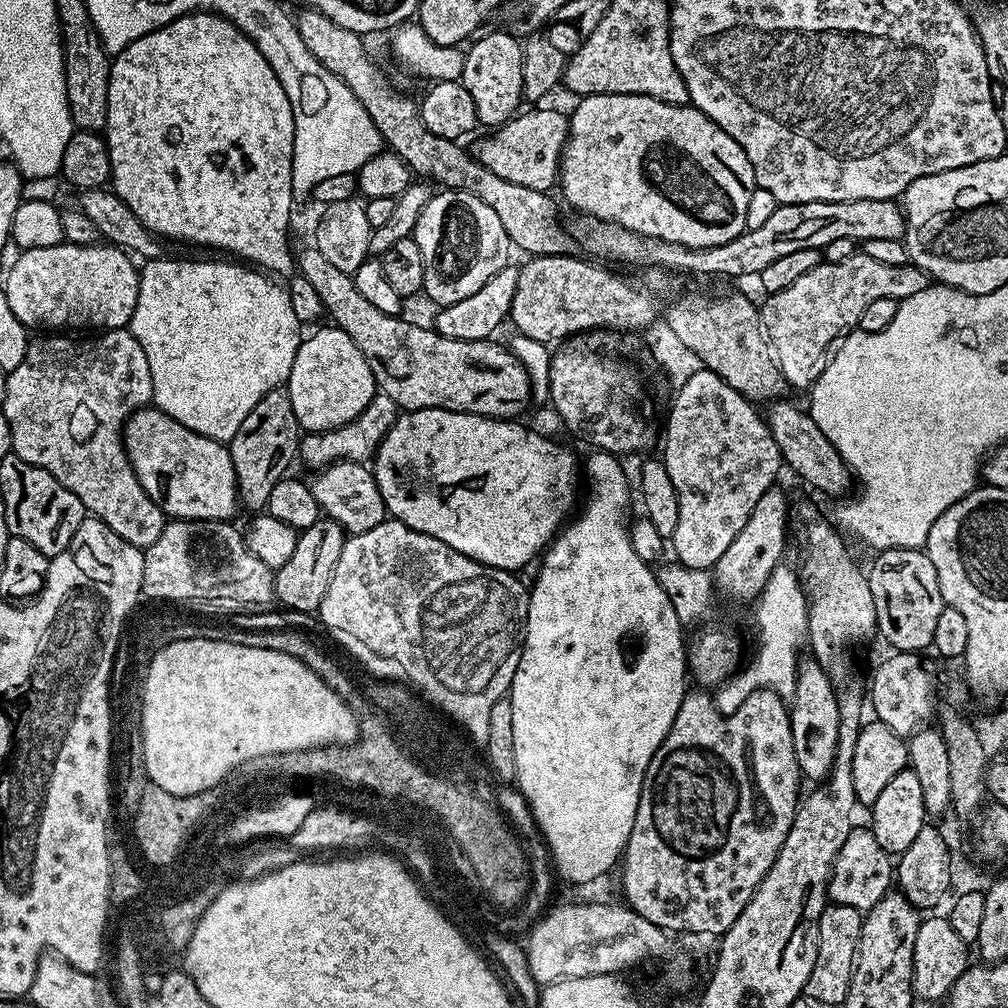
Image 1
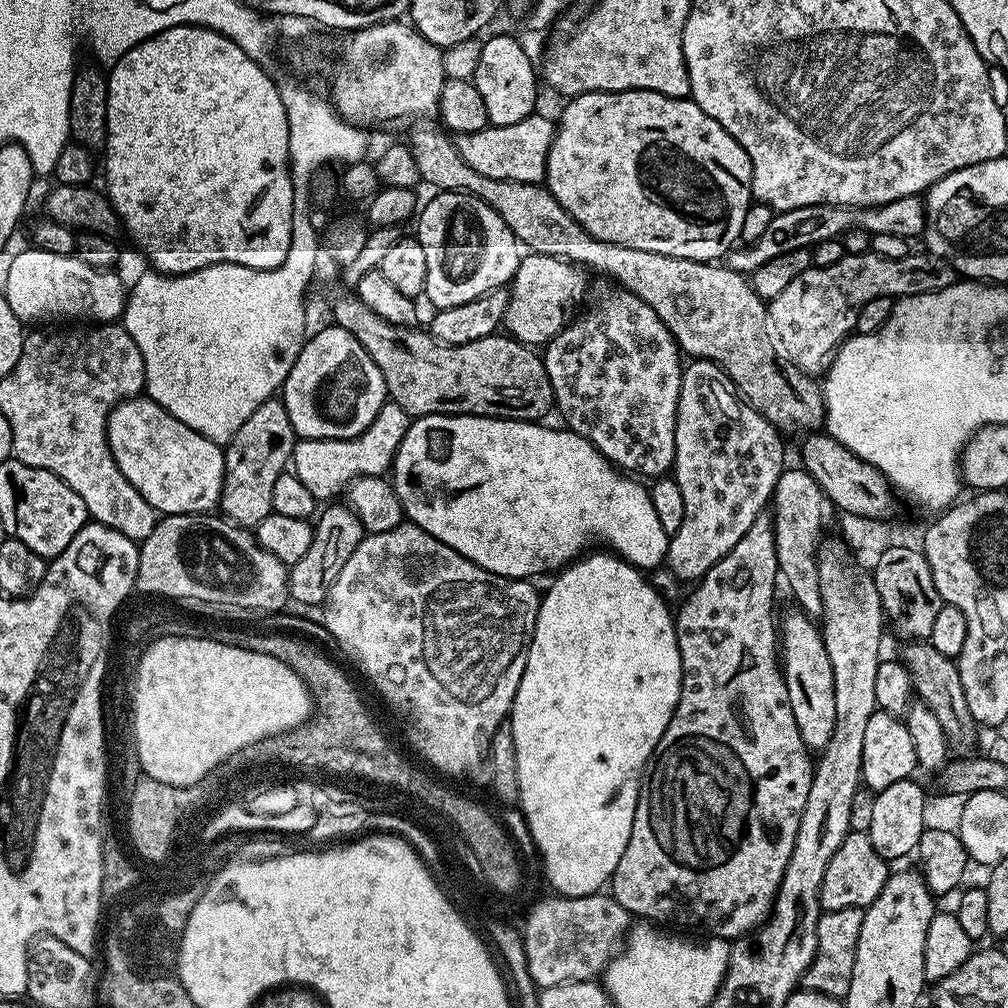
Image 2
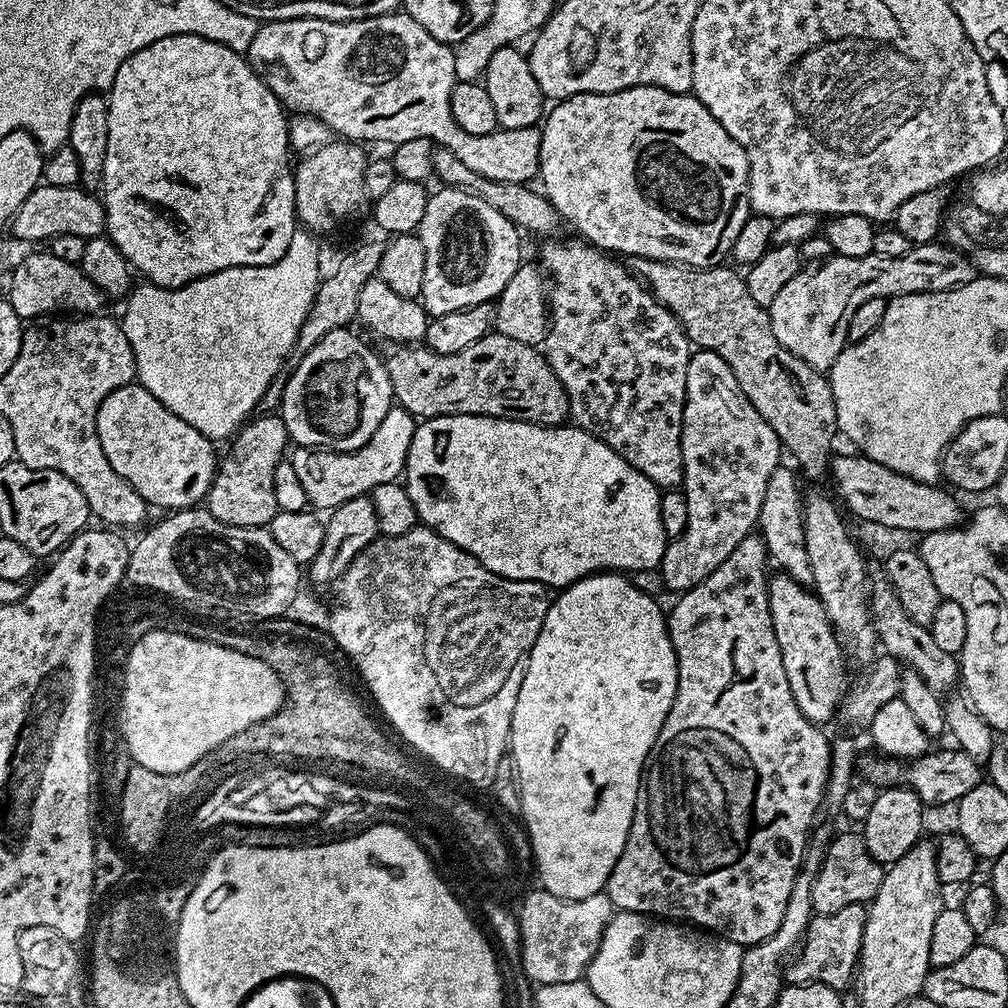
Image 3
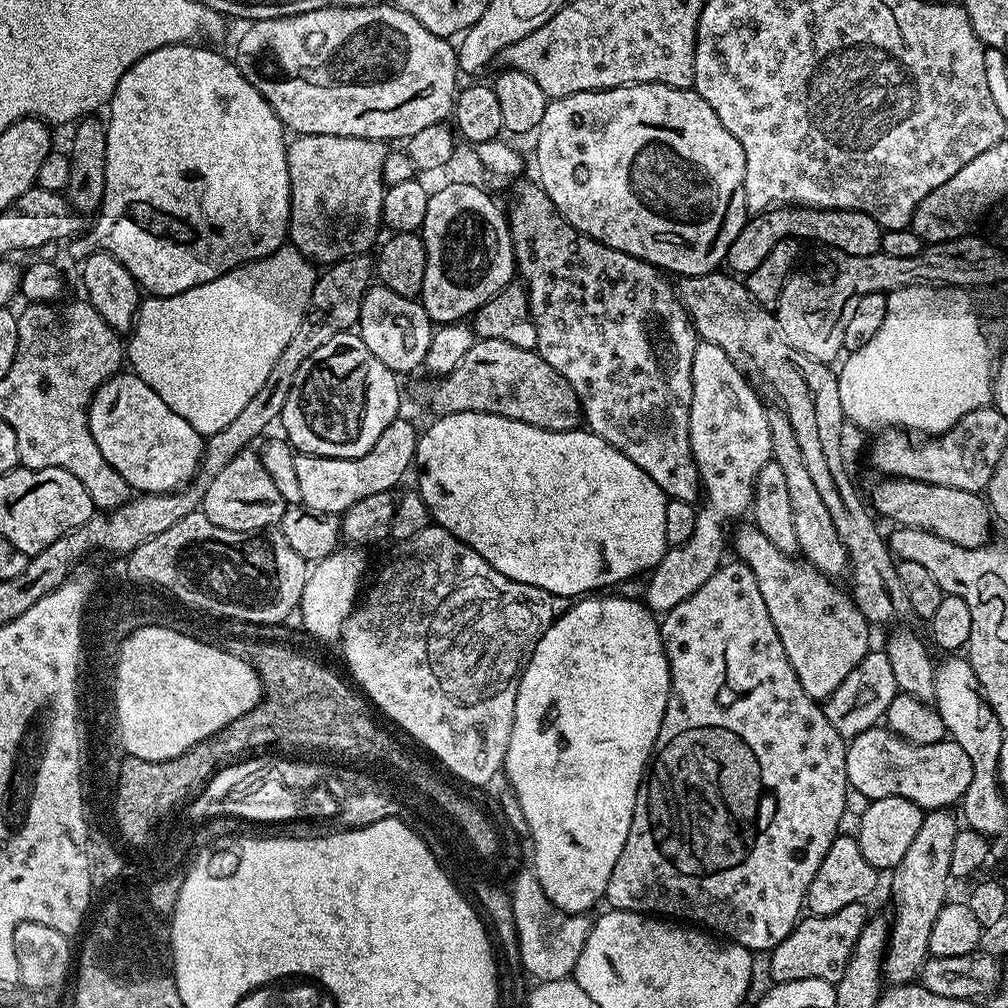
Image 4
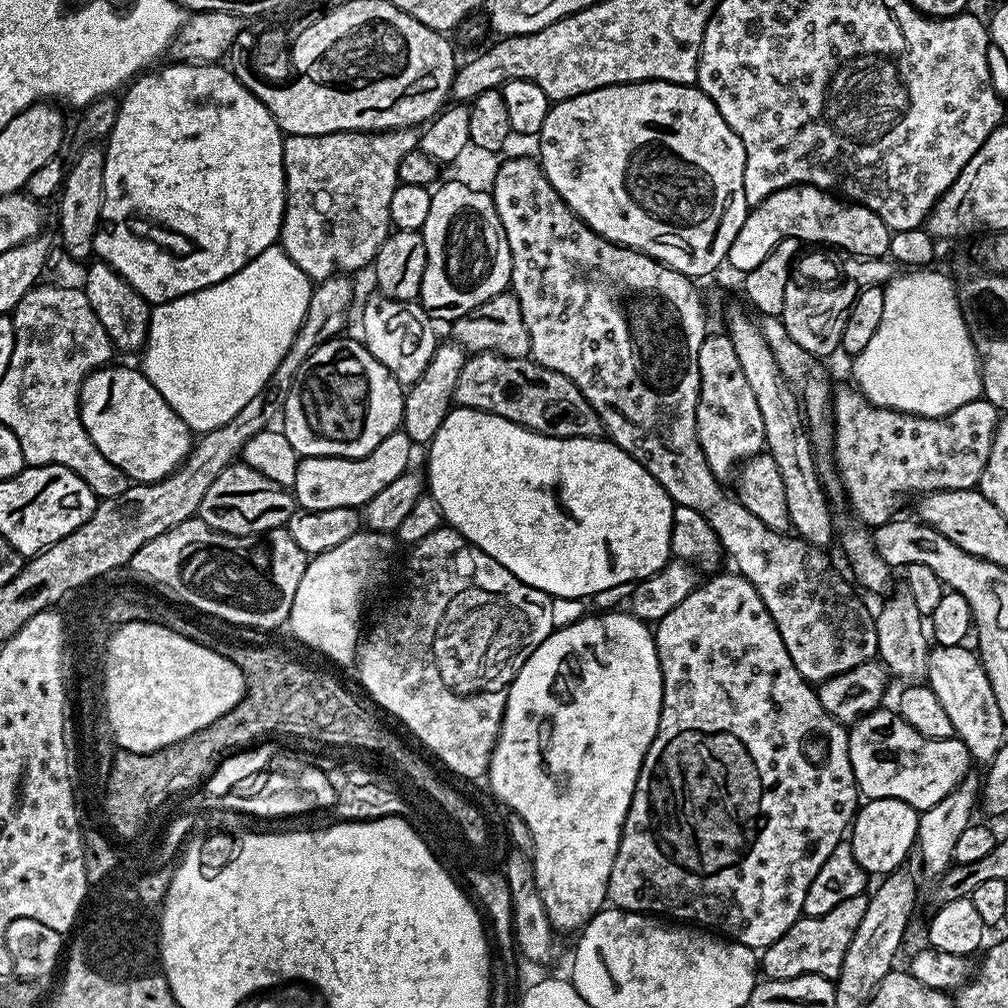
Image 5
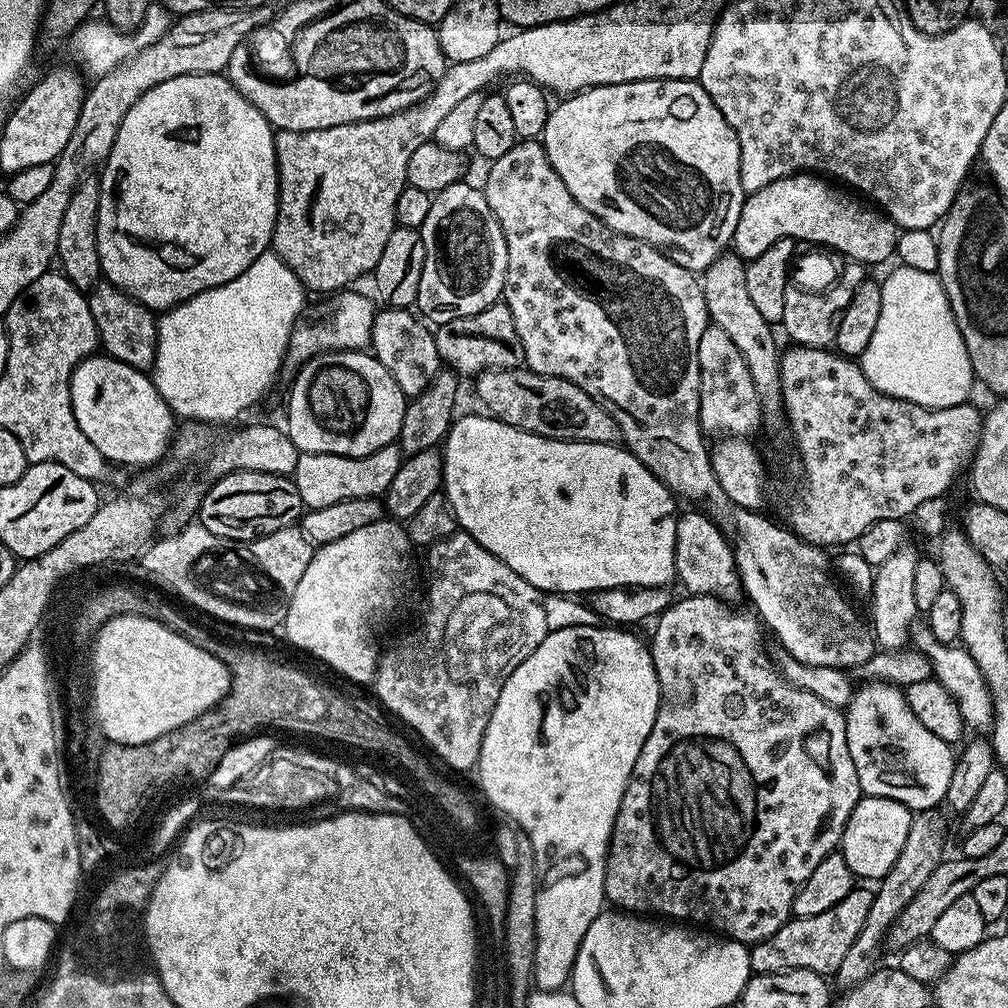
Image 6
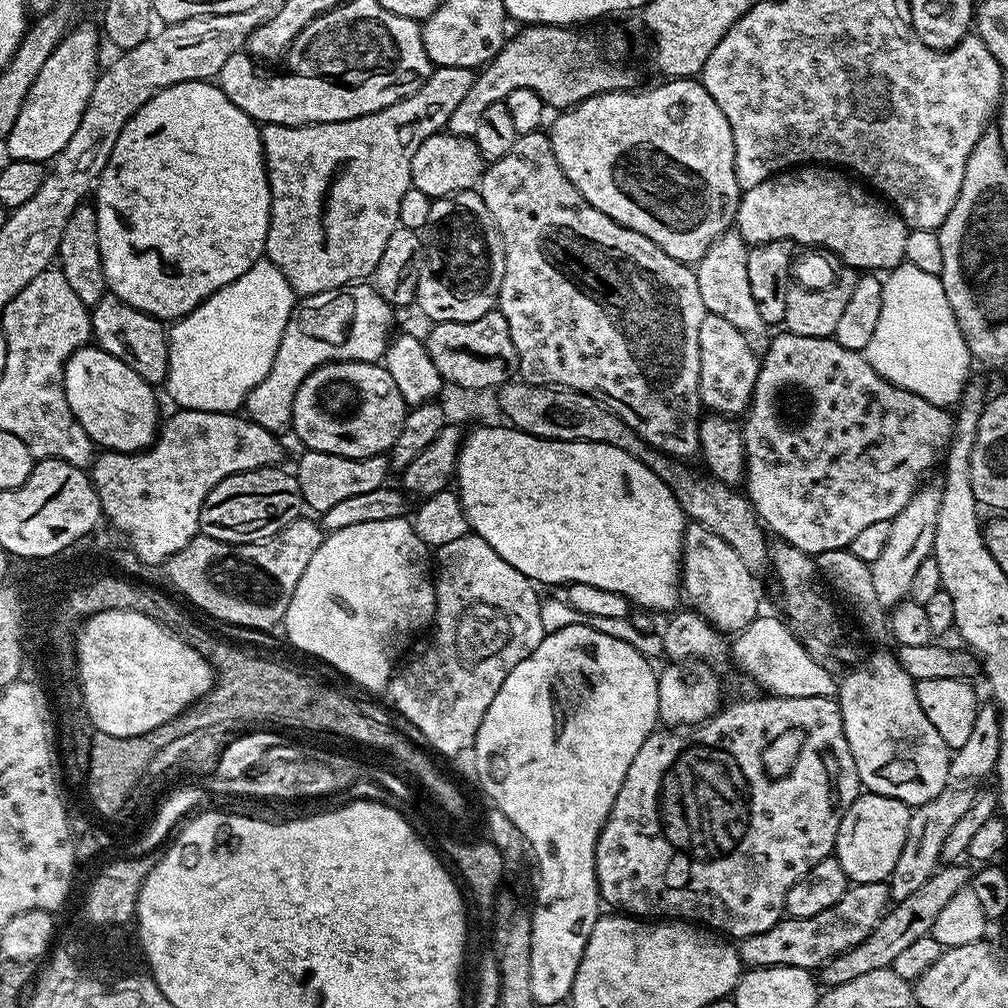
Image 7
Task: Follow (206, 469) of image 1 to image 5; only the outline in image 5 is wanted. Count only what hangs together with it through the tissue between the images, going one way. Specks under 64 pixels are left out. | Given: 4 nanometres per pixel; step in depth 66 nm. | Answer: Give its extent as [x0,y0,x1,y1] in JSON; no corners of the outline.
[80,367,193,484]

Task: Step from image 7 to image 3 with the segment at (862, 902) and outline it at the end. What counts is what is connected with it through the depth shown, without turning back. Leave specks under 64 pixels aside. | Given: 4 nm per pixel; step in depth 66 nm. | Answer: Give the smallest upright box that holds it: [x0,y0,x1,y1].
[783,904,868,990]

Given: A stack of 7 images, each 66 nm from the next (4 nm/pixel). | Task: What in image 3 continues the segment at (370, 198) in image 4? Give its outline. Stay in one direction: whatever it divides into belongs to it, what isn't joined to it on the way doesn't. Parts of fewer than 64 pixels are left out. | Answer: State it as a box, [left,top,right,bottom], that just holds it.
[294,142,370,234]

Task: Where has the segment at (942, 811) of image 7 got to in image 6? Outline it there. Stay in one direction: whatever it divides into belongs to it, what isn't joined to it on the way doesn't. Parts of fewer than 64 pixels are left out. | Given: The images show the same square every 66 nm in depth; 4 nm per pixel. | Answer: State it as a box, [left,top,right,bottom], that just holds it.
[834,809,944,989]

